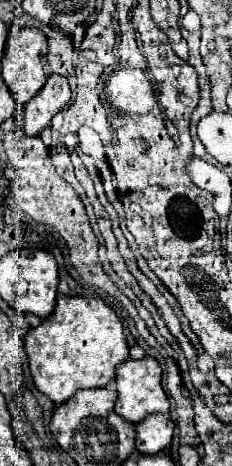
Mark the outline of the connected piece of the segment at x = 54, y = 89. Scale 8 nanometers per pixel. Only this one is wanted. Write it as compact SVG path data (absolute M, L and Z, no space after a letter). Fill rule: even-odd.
M50 73L46 85L24 105L24 129L26 135L38 135L50 125L50 119L70 101L68 79Z

